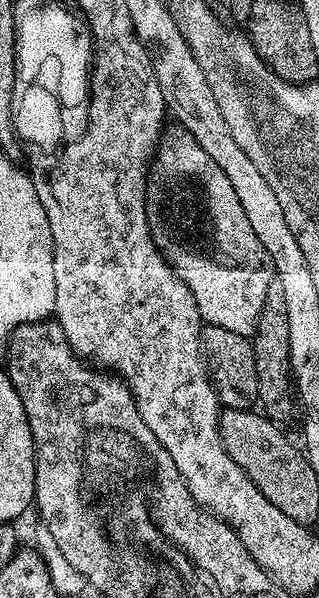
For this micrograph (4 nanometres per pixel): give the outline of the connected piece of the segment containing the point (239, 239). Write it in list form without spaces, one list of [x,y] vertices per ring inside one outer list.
[[[177,124],[171,127],[161,135],[146,184],[146,211],[154,242],[180,280],[188,284],[203,323],[228,328],[228,332],[240,332],[240,336],[250,338],[258,330],[266,297],[276,282],[272,256],[268,256],[256,232],[252,232],[252,224],[248,224],[248,216],[244,216],[236,191],[228,176],[220,172],[216,160],[196,144],[188,131]]]

